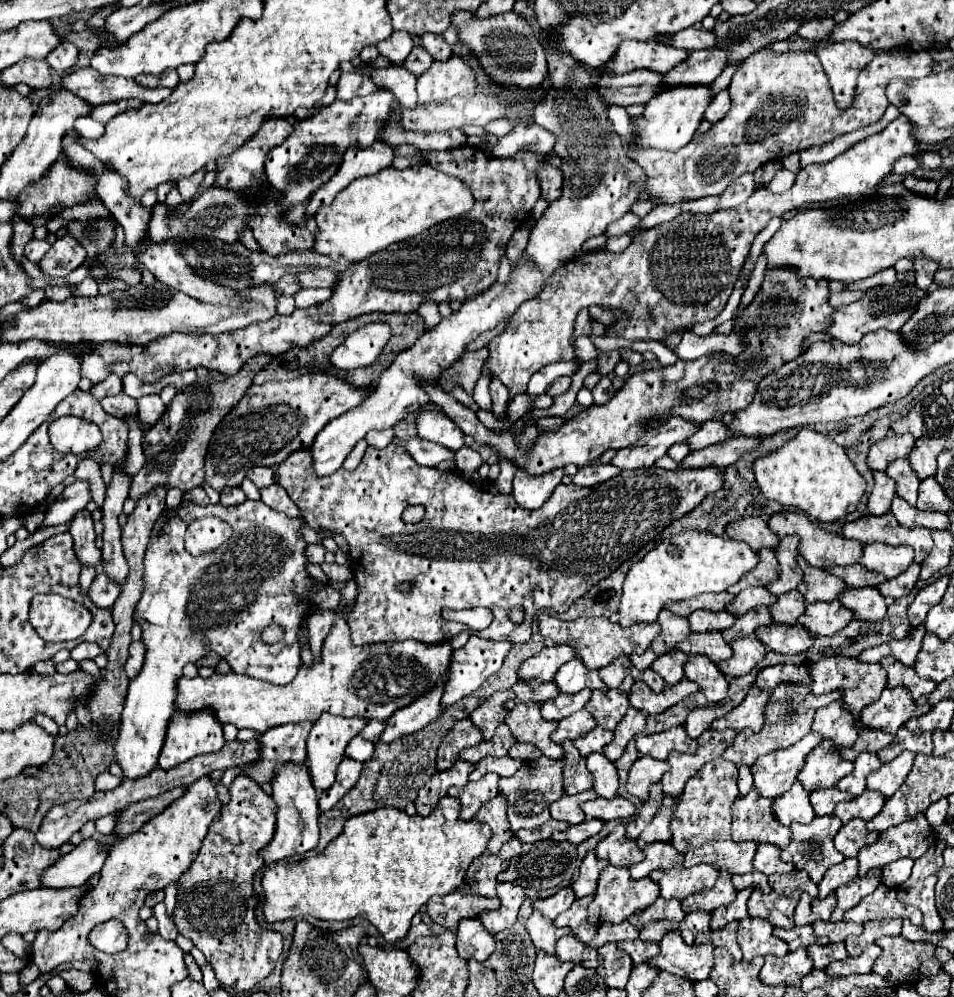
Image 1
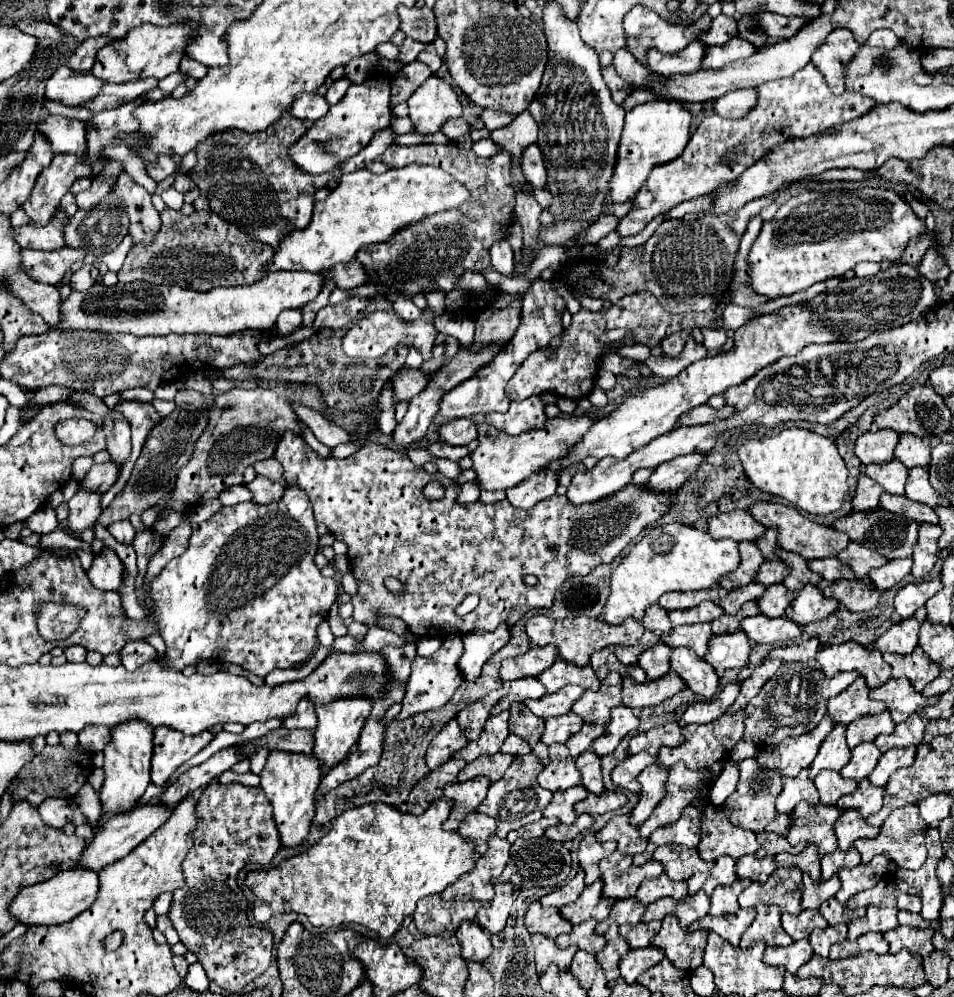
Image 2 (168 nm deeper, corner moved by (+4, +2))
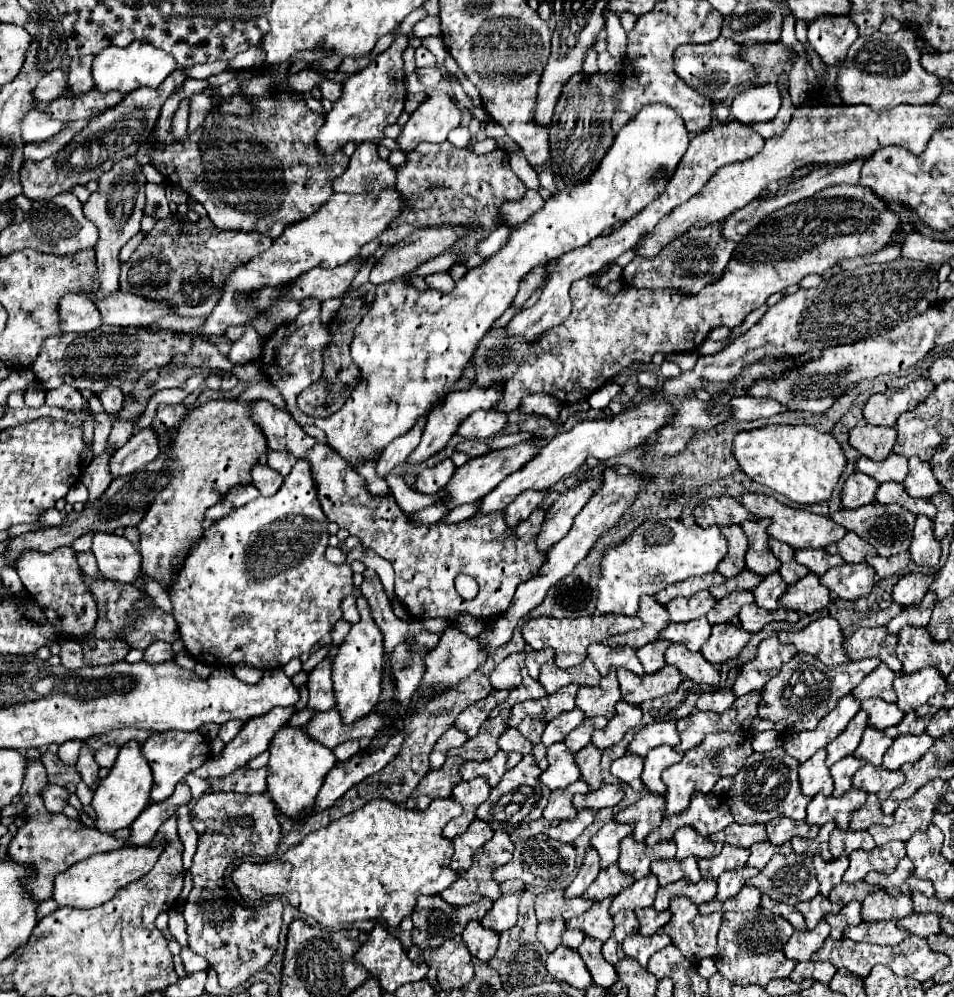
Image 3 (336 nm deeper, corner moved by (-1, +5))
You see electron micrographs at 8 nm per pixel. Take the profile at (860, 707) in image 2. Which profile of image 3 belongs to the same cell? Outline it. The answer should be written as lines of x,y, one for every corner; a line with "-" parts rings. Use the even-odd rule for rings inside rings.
879,665
871,675
867,675
863,679
863,683
851,691
851,695
857,699
857,701
865,701
865,699
871,699
871,697
879,697
883,701
897,701
897,695
893,691
893,679
897,677
897,673
893,673
887,665

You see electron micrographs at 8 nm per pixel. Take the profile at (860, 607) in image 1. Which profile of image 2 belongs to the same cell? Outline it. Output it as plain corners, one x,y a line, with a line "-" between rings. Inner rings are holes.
854,578
854,580
836,580
830,582
824,590
824,596
832,596
836,598
844,608
852,610
852,612
864,612
864,610
872,610
878,604
880,592
872,586
870,578

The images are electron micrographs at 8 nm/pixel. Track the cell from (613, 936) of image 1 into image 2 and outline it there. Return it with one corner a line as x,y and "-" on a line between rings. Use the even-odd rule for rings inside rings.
636,898
616,900
614,906
612,906
612,910
610,910
610,920
618,922
618,924
628,922
628,924
634,926
634,924
640,922
644,910
646,910
646,906
642,906
642,902
636,900

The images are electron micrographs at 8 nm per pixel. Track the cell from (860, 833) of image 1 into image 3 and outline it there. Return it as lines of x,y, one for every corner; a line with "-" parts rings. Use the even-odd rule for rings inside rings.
869,795
865,805
851,815
849,829
851,831
865,831
871,825
891,825
891,823
893,823
893,817
891,815
883,815
881,803
877,801
877,797

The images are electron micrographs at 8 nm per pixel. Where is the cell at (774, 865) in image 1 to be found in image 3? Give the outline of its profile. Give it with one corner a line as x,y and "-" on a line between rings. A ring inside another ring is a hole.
775,817
765,827
767,827
767,841
771,845
783,845
783,843
791,841
793,837
811,839
819,831
819,827
815,827
815,825
809,827
805,821
791,821
787,817

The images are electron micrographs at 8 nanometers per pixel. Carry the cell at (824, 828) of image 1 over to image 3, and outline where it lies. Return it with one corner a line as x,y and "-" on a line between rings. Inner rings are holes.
849,789
841,797
825,797
823,793
817,793
811,803
807,805
807,825
823,827
829,821
835,821
839,829
849,829
851,813
859,809
867,799
867,793
861,789

